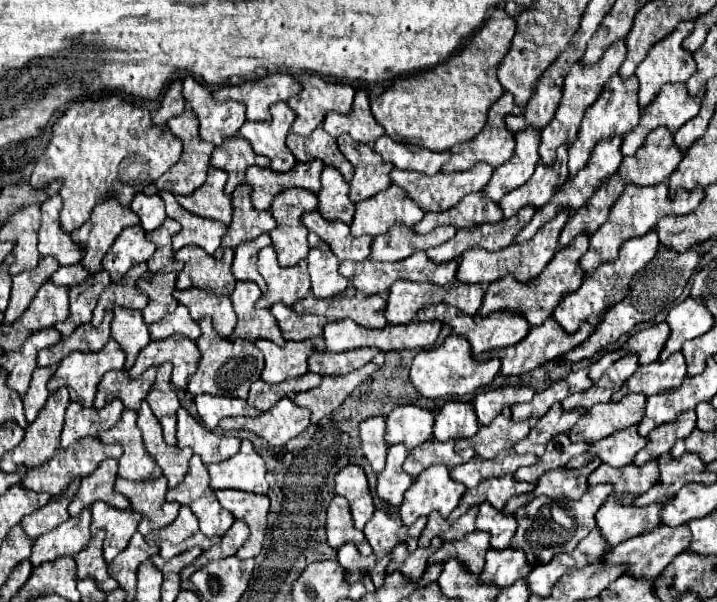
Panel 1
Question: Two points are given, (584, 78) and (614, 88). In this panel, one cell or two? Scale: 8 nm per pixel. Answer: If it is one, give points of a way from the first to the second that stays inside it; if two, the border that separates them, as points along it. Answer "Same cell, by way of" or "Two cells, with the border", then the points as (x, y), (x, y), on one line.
Two cells, with the border (569, 147), (572, 146), (573, 141), (576, 141), (586, 108), (589, 108), (596, 102), (604, 89), (604, 84), (614, 74), (618, 73)

